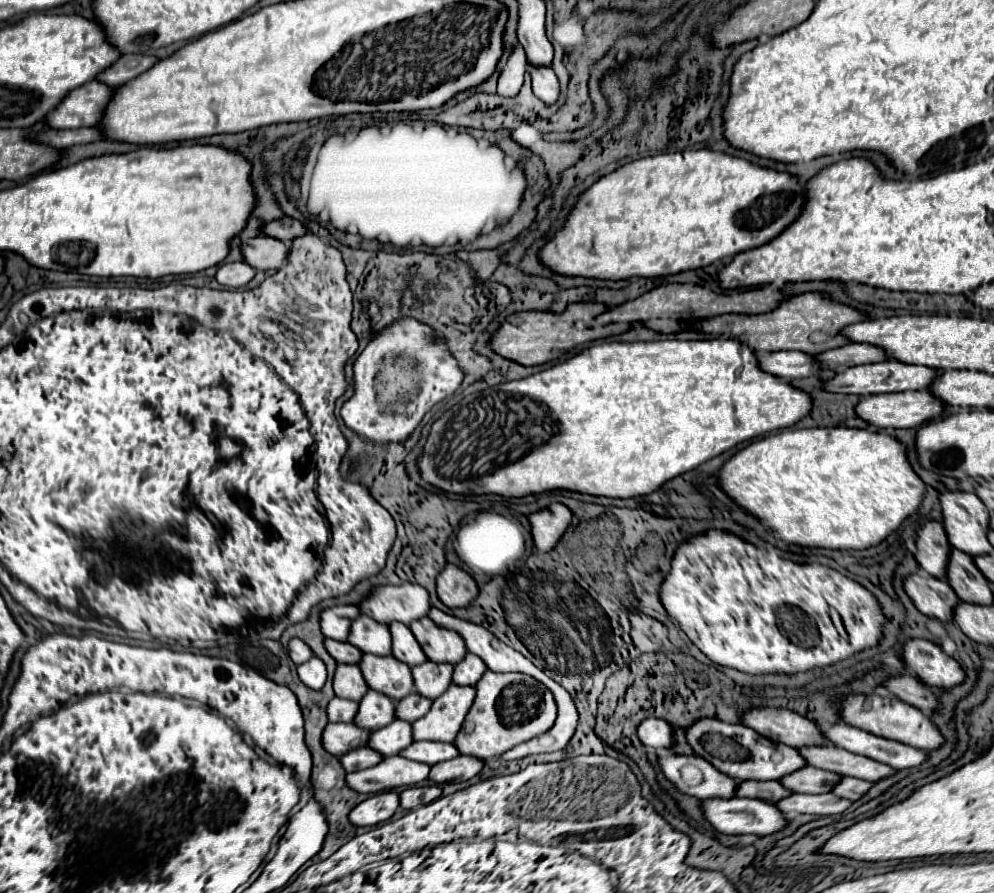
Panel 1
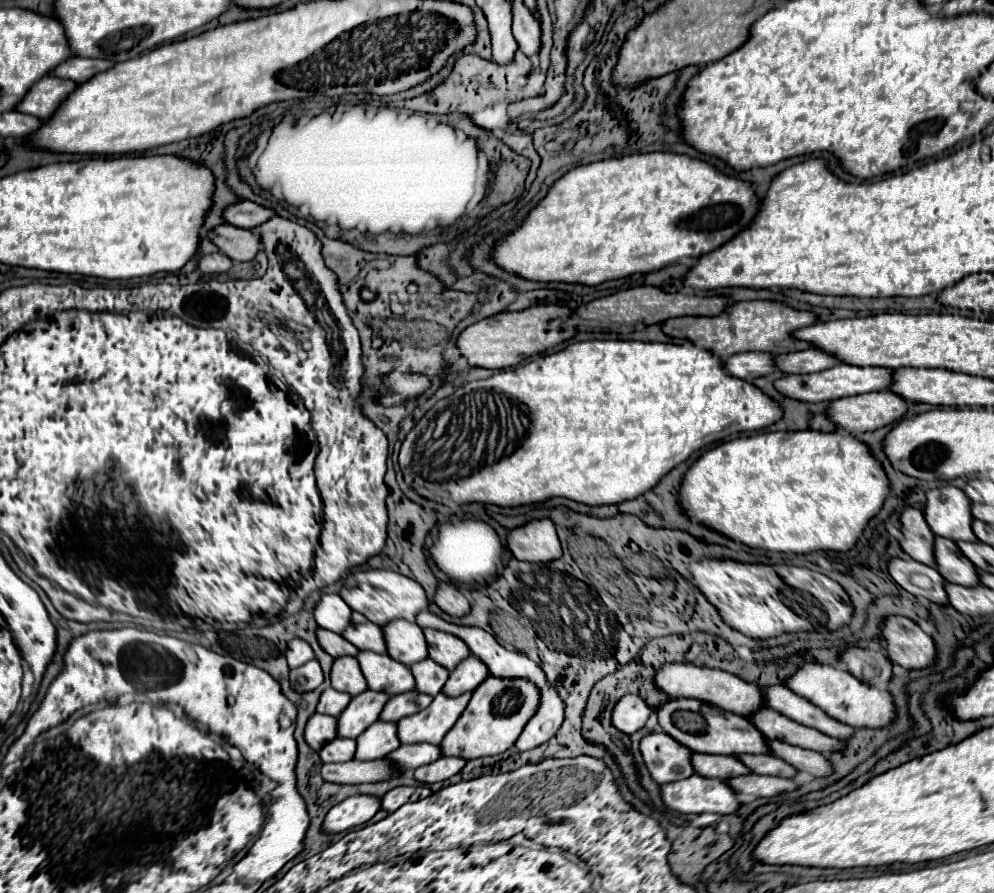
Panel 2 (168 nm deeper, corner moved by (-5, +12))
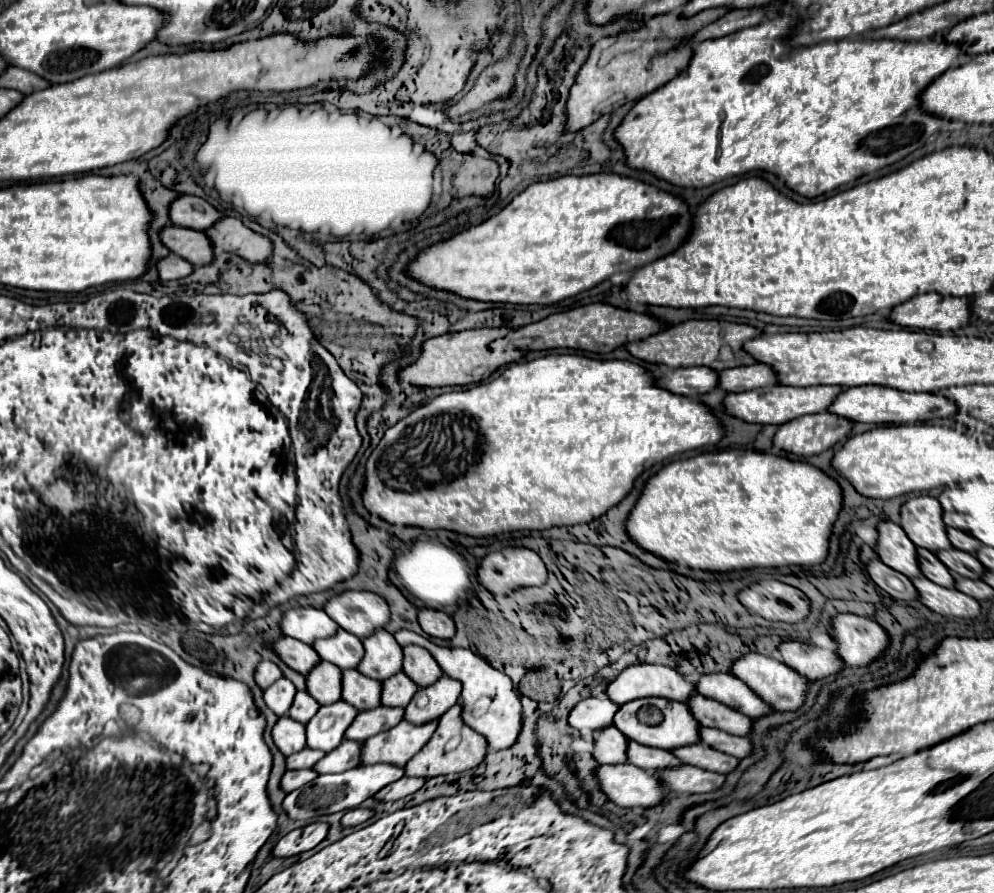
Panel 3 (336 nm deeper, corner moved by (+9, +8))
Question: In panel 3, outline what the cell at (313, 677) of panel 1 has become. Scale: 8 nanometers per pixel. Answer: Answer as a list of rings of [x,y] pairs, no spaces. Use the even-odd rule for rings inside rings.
[[[280,678],[268,690],[264,690],[264,702],[276,716],[284,716],[292,706],[294,694],[294,684],[288,678]]]

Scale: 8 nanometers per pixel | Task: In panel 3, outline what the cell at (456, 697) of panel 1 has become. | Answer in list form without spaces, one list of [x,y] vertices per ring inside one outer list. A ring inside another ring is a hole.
[[[402,720],[398,726],[376,734],[362,744],[362,766],[366,764],[392,764],[404,766],[414,754],[418,754],[436,730],[436,722],[414,726]]]

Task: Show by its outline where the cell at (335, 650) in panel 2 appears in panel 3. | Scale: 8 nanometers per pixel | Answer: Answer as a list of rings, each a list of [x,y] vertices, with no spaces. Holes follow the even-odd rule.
[[[282,636],[278,640],[274,640],[270,644],[270,648],[278,654],[278,658],[292,670],[296,670],[298,674],[308,674],[308,670],[312,670],[318,664],[318,654],[314,652],[312,646],[298,642],[294,638]]]

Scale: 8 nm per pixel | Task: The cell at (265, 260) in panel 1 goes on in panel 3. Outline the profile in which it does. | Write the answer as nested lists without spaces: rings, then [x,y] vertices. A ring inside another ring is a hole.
[[[164,226],[160,230],[160,242],[180,258],[194,266],[204,266],[212,262],[212,244],[204,232],[196,232],[180,226]]]

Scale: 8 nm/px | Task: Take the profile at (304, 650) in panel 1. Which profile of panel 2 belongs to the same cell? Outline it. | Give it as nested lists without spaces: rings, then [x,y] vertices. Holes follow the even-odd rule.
[[[302,638],[290,640],[288,650],[286,650],[286,660],[288,660],[290,668],[302,666],[302,664],[306,664],[312,658],[314,658],[314,654],[312,654],[312,648],[308,648],[308,642],[304,642]]]

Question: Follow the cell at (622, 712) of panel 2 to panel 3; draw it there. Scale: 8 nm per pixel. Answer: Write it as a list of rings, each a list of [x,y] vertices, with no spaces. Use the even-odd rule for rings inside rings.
[[[586,698],[578,702],[570,714],[568,724],[576,730],[598,730],[602,726],[612,724],[618,706],[606,698]]]

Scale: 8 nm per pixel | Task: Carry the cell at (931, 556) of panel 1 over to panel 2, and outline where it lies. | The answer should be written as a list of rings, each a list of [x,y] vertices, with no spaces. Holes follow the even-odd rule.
[[[906,508],[902,512],[902,534],[904,540],[900,542],[904,552],[910,554],[916,562],[936,568],[934,560],[934,534],[924,518],[924,512],[918,508]]]

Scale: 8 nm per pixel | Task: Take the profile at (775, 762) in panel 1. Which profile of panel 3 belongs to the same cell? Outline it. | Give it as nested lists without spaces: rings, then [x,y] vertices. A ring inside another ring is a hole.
[[[640,698],[640,700],[632,700],[620,706],[620,710],[614,714],[614,726],[626,734],[628,740],[634,740],[638,744],[644,746],[654,746],[654,748],[662,748],[662,750],[674,750],[678,746],[688,746],[688,744],[696,744],[698,742],[698,728],[700,724],[696,722],[696,718],[690,714],[688,706],[684,706],[682,702],[674,702],[674,700],[666,700],[666,698]],[[644,704],[652,704],[662,712],[662,722],[656,726],[646,726],[640,724],[636,718],[636,712],[640,706]]]

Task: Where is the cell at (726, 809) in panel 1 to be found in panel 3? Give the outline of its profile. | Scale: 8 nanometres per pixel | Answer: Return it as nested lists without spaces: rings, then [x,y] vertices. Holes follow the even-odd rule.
[[[600,764],[594,768],[598,788],[622,808],[648,808],[664,800],[664,788],[646,770],[632,764]]]

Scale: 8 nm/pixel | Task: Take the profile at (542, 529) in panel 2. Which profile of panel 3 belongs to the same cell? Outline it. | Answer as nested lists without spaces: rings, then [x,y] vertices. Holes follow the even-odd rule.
[[[502,548],[482,558],[478,582],[490,594],[506,596],[526,586],[542,586],[546,582],[546,566],[532,550]]]

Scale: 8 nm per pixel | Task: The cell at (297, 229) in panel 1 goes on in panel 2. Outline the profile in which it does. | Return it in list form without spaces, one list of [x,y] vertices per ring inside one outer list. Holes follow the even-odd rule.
[[[250,200],[228,206],[228,210],[224,212],[226,222],[230,222],[234,226],[240,226],[240,228],[248,228],[248,230],[260,228],[272,216],[276,216],[274,210],[264,208],[264,206],[256,204],[256,202],[250,202]]]

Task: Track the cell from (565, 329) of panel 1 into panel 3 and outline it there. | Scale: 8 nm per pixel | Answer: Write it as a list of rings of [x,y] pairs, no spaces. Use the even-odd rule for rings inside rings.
[[[482,328],[482,330],[466,330],[460,334],[442,334],[436,338],[430,338],[426,342],[422,342],[422,352],[420,358],[416,362],[412,362],[410,366],[406,366],[404,370],[398,372],[400,382],[404,384],[404,380],[412,386],[420,386],[420,388],[436,388],[436,386],[466,386],[466,384],[476,384],[486,380],[492,372],[496,372],[500,366],[510,364],[510,362],[518,362],[524,352],[514,350],[514,348],[506,348],[506,350],[498,350],[492,352],[488,348],[490,342],[494,340],[502,340],[510,334],[512,330],[508,328]],[[464,336],[472,336],[472,340],[464,340]],[[482,342],[482,344],[478,344]],[[414,366],[414,368],[412,368]]]

